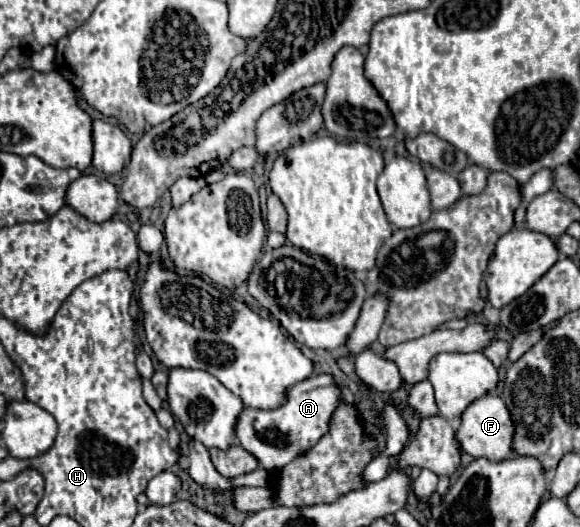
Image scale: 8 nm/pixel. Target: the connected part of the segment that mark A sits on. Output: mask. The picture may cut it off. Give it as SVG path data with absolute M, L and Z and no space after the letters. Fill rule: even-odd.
M313 375L287 391L287 403L273 411L245 409L237 421L237 441L249 451L263 469L281 471L311 449L327 431L335 409L341 405L341 391L331 375Z

